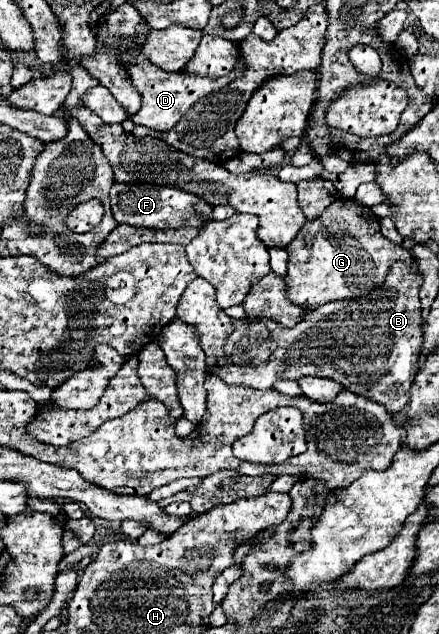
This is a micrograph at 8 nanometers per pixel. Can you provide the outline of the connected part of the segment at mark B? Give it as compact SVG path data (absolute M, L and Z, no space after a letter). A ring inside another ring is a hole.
M393 263L391 269L389 269L389 273L387 273L387 279L383 281L381 287L375 287L375 289L371 289L369 293L365 293L365 295L361 295L361 297L355 297L355 299L349 299L349 301L345 301L345 303L333 301L333 303L327 303L327 305L323 305L323 307L319 307L319 309L315 309L315 311L307 311L307 313L303 315L303 321L289 329L289 327L273 325L273 321L245 321L245 319L235 321L235 319L229 319L229 317L225 315L225 311L221 311L219 305L217 305L217 301L215 301L215 289L213 289L205 279L197 277L197 279L185 289L183 297L179 299L177 317L181 317L185 323L189 323L189 325L195 329L197 339L199 339L199 345L203 347L205 357L207 357L207 373L209 373L209 375L217 375L217 377L223 379L227 385L243 385L243 387L253 387L253 389L271 389L273 383L275 383L275 379L293 379L293 381L297 381L297 379L303 377L303 375L329 377L329 379L335 379L337 383L341 383L347 391L353 391L353 393L357 393L357 395L369 397L369 399L373 399L373 401L385 405L387 411L389 411L391 415L395 415L395 413L399 413L399 411L409 403L409 387L411 387L411 383L413 383L413 379L415 379L415 375L417 375L417 371L419 371L419 355L421 355L421 343L423 343L423 329L421 329L421 327L423 327L423 317L421 317L421 301L417 301L417 297L419 297L421 285L423 285L423 275L421 275L417 263L411 263L411 265ZM319 357L329 357L329 369L327 369L327 365L325 365L325 367L323 367L323 365L317 365L317 359L319 359Z

